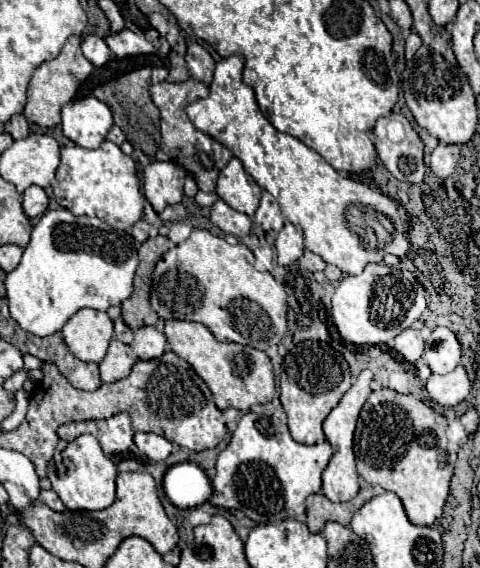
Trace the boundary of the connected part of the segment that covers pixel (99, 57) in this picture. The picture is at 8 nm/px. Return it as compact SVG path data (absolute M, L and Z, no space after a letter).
M87 35L87 37L81 41L81 49L83 49L83 55L85 55L95 67L105 65L105 63L109 61L109 55L111 55L107 43L105 43L101 37L97 37L97 35Z

